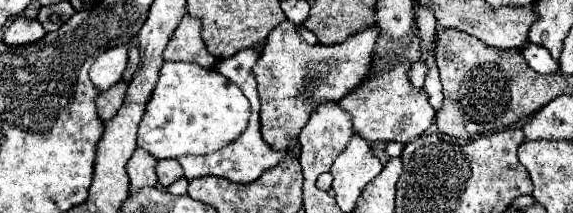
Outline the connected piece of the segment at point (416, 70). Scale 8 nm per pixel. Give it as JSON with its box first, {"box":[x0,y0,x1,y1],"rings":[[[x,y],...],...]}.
{"box":[409,61,425,89],"rings":[[[415,61],[411,67],[409,67],[409,83],[417,89],[423,87],[423,81],[425,81],[425,65],[421,61]]]}

